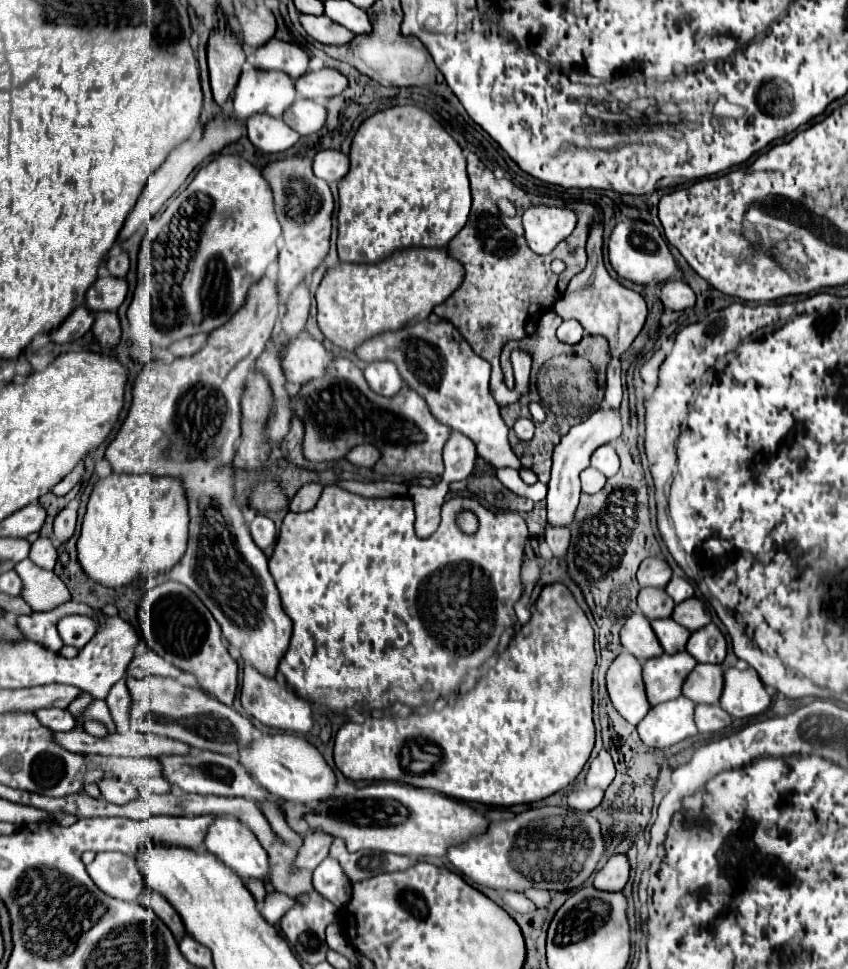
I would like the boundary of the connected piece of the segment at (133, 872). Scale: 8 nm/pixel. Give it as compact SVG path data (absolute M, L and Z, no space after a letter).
M98 852L96 862L86 866L90 878L108 896L136 902L144 890L144 880L132 856L122 852Z

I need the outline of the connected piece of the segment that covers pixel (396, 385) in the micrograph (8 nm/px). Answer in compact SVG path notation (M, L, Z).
M374 362L364 368L364 378L380 396L394 396L402 388L402 378L390 362Z

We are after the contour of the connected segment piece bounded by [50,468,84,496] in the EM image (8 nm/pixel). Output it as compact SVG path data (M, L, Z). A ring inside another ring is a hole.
M74 468L68 476L64 476L58 484L54 484L52 488L50 488L50 492L52 494L56 494L56 496L64 496L66 492L70 492L80 480L82 480L82 472L84 472L84 468Z

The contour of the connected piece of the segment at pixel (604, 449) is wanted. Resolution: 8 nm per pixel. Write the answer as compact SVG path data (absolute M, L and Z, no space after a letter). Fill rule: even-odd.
M606 444L606 446L600 446L600 448L594 450L590 464L592 464L594 468L598 468L604 476L610 478L610 476L614 476L614 474L618 472L618 468L620 468L620 458L618 458L614 446L612 446L612 444Z

